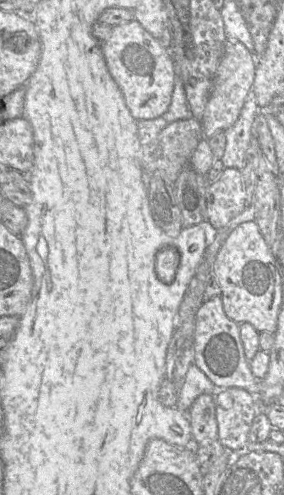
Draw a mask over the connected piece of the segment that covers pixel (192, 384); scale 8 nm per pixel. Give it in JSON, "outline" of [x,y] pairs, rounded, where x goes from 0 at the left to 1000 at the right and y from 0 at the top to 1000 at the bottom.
{"outline":[[[683,733],[665,741],[648,772],[627,794],[620,824],[662,830],[683,808],[708,796],[757,800],[771,790],[799,784],[764,784],[743,768]]]}

